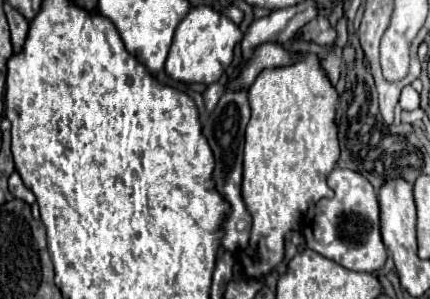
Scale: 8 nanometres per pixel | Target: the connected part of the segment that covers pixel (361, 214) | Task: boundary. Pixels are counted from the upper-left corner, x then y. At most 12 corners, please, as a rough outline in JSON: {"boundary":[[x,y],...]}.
{"boundary":[[334,167],[334,197],[304,217],[306,245],[346,269],[388,255],[374,187]]}

